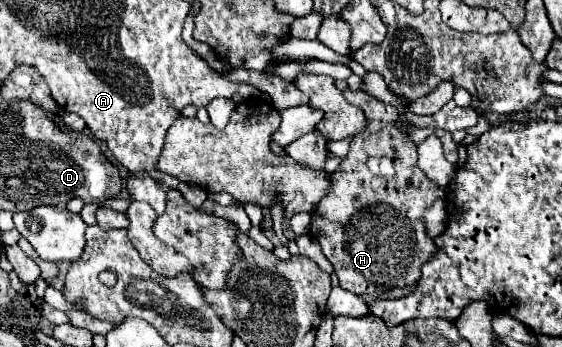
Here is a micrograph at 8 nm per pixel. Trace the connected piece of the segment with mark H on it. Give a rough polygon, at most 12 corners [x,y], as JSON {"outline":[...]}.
{"outline":[[391,105],[365,112],[311,214],[341,288],[415,286],[445,192]]}

